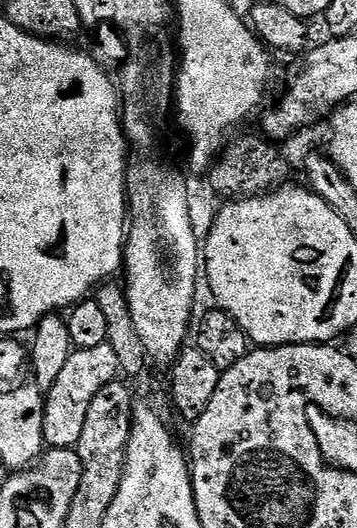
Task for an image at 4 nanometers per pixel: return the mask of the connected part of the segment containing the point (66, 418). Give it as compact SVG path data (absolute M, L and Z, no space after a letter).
M109 342L99 344L99 348L74 349L63 367L63 372L56 377L45 397L43 412L43 436L46 447L55 450L72 450L79 444L79 436L83 436L83 424L87 421L87 412L91 408L91 400L95 400L95 392L107 384L118 381L119 356L115 356L115 348Z

